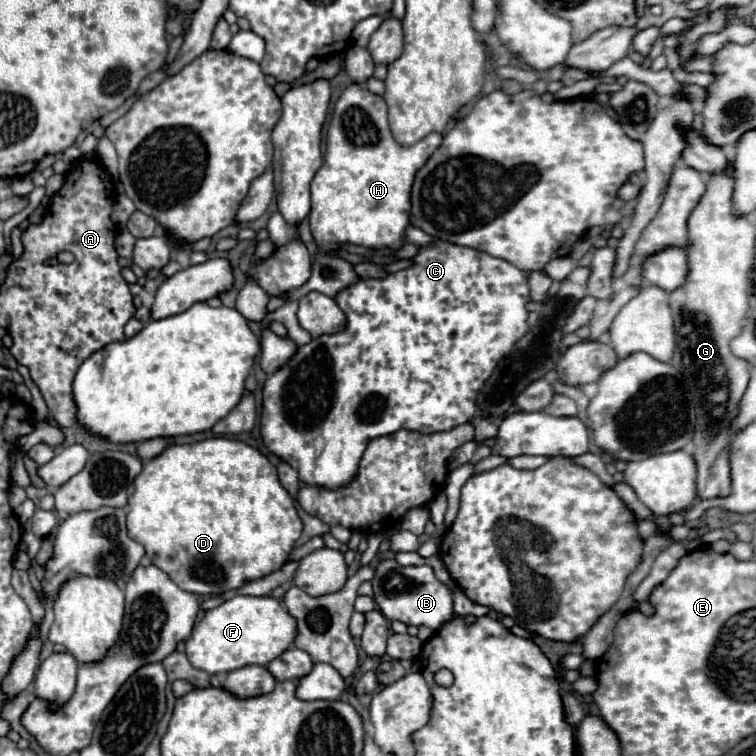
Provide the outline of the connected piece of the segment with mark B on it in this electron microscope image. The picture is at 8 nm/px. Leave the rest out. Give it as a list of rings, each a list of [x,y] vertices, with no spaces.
[[[384,559],[376,567],[376,575],[372,579],[374,601],[378,603],[382,615],[390,621],[402,621],[406,625],[426,625],[434,631],[440,629],[442,623],[448,623],[454,615],[452,611],[452,593],[446,585],[442,585],[430,565],[410,565],[404,567],[394,559]]]

